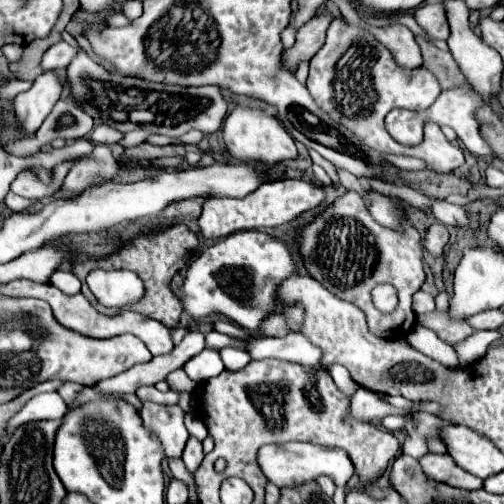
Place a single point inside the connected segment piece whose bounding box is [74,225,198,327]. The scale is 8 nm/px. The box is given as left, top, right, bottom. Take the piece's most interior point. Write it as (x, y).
(151, 258)

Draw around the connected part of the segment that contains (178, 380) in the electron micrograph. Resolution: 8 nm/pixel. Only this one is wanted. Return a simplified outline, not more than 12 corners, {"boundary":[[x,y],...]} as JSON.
{"boundary":[[182,369],[172,371],[166,381],[174,389],[194,393],[194,383]]}

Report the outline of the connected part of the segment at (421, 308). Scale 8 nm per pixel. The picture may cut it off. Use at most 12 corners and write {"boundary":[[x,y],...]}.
{"boundary":[[418,291],[412,309],[416,315],[434,309],[434,297]]}

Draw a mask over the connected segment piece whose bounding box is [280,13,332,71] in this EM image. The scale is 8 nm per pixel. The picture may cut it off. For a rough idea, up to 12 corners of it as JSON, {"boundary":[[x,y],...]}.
{"boundary":[[320,13],[298,29],[280,65],[296,71],[324,45],[330,13]]}

